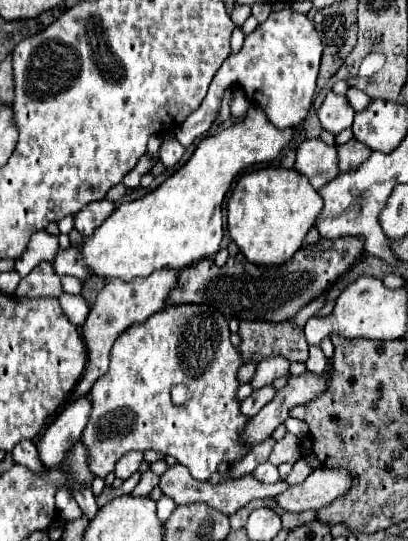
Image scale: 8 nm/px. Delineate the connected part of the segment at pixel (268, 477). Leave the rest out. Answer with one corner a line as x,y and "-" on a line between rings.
262,463
260,467
256,467
254,469
254,473
252,473
260,483
276,483
276,481
280,481
280,475
278,475
278,469
272,465
272,463

